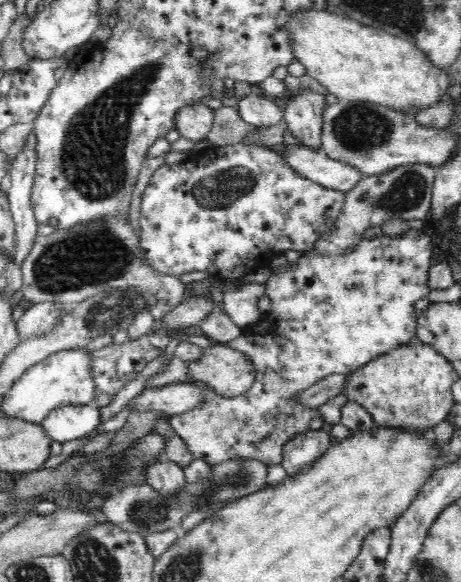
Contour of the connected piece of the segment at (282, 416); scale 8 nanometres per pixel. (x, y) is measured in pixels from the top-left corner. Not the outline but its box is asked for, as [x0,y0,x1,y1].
[169,230,433,466]

